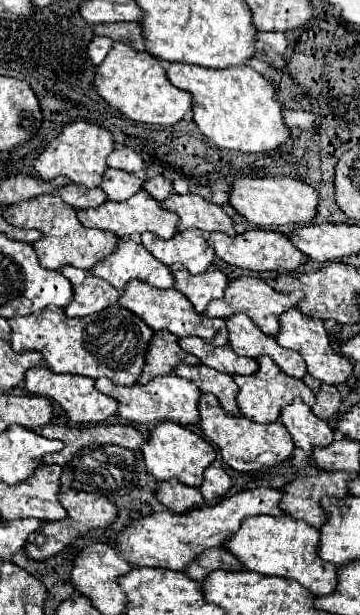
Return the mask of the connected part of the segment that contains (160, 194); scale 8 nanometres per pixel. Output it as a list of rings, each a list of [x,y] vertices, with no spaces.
[[[159,175],[143,181],[143,189],[145,189],[155,201],[163,201],[163,199],[167,199],[169,195],[175,193],[171,181],[165,179],[165,177],[159,177]]]

